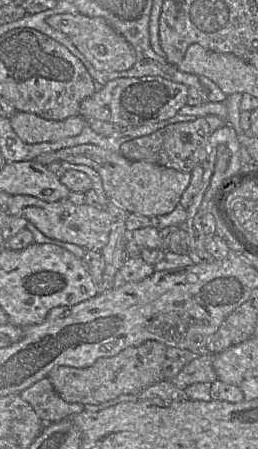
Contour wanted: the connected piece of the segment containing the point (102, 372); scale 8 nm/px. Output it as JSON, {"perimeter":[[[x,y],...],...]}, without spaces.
{"perimeter":[[[147,340],[139,346],[128,347],[115,356],[103,357],[86,368],[59,366],[53,368],[48,378],[55,392],[68,403],[99,404],[123,394],[137,394],[150,385],[160,382],[162,364],[167,359],[167,346]]]}

